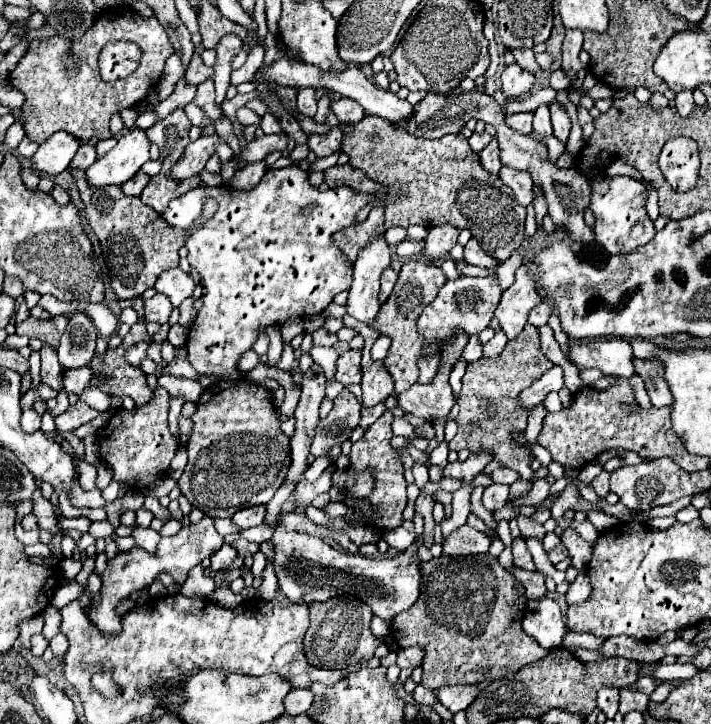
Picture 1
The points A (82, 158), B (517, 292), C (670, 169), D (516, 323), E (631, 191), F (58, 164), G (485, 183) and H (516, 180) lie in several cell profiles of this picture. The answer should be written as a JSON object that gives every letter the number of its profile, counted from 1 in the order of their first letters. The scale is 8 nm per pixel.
{"A":1,"B":2,"C":3,"D":2,"E":4,"F":5,"G":6,"H":7}

